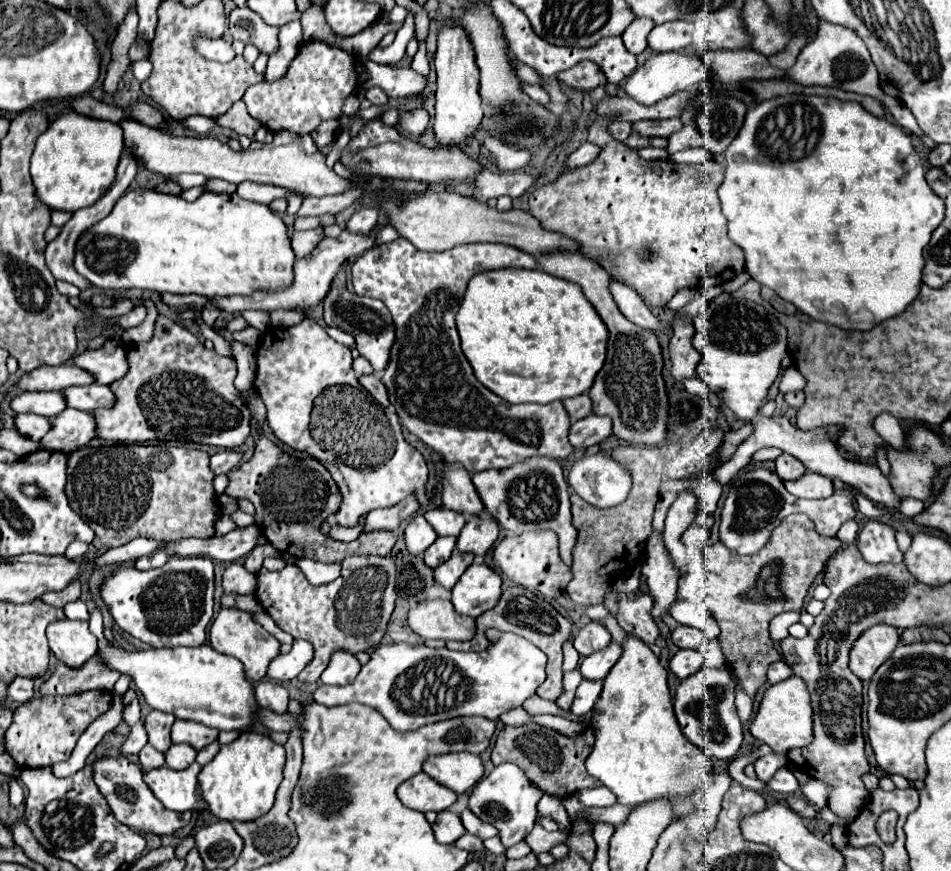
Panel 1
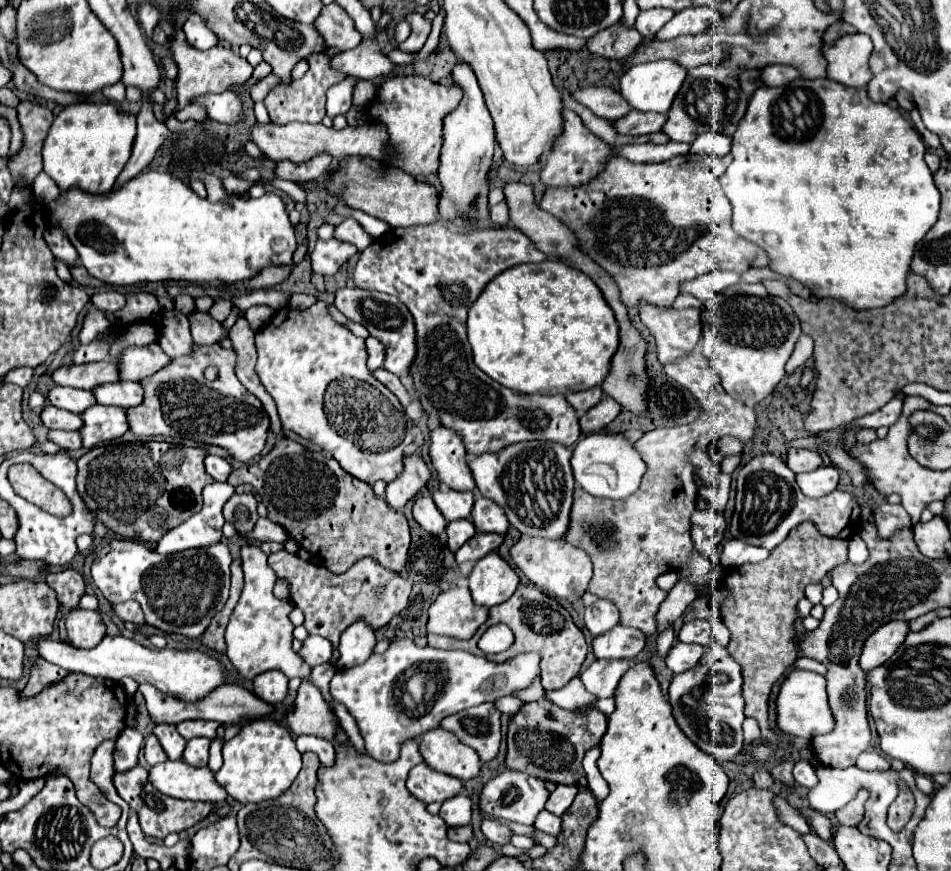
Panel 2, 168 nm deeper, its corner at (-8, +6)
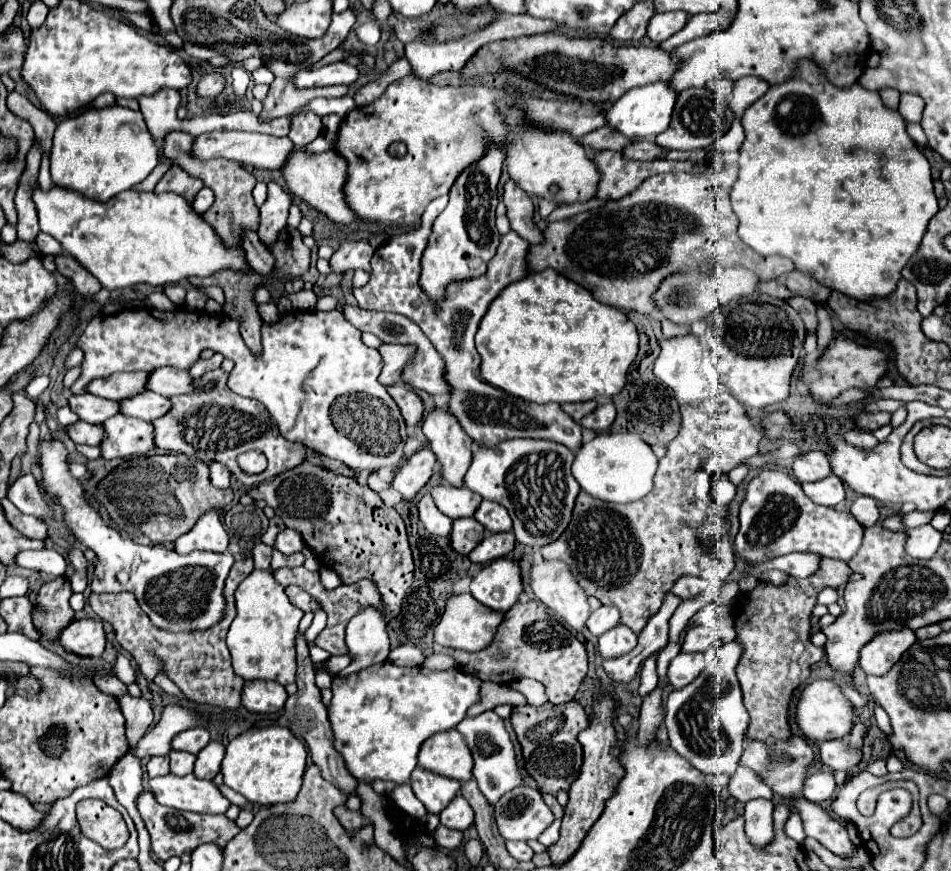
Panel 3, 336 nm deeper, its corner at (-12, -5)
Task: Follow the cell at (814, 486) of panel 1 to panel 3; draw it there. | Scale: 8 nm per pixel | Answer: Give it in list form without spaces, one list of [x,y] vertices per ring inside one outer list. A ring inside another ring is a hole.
[[[834,474],[812,484],[802,484],[802,490],[812,502],[822,506],[836,506],[844,500],[844,484]]]

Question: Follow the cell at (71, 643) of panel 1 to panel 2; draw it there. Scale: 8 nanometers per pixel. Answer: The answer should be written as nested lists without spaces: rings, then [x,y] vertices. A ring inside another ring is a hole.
[[[72,609],[62,617],[66,627],[66,641],[80,649],[92,649],[106,635],[106,627],[98,611]]]

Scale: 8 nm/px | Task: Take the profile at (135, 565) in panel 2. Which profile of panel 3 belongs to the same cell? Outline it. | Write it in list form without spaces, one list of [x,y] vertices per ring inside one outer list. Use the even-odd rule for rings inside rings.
[[[50,440],[40,446],[42,458],[40,468],[44,476],[46,494],[56,500],[66,516],[70,532],[90,550],[96,552],[98,562],[92,574],[92,592],[96,594],[120,594],[132,592],[140,604],[140,608],[148,614],[154,626],[168,632],[196,632],[208,630],[226,612],[224,600],[224,582],[234,564],[234,556],[230,552],[192,552],[186,556],[176,554],[174,550],[160,544],[136,544],[120,536],[118,530],[106,526],[98,514],[98,510],[84,498],[84,490],[80,482],[68,472],[68,450],[62,442]]]

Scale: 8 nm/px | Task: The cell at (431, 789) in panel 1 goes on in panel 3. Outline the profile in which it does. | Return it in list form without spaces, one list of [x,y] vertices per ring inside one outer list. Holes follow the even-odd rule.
[[[428,770],[412,772],[412,790],[416,798],[428,808],[432,814],[440,814],[458,794],[458,780],[436,776]]]

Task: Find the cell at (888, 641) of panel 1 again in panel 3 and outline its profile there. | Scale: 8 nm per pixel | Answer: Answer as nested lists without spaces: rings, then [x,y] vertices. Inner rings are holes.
[[[906,628],[878,634],[862,648],[860,666],[866,674],[884,676],[914,642],[916,642],[914,632]]]

